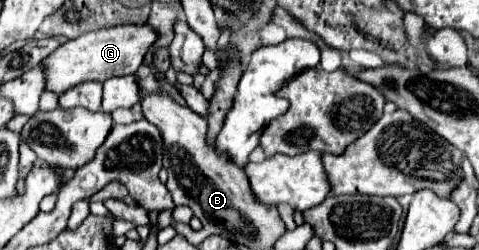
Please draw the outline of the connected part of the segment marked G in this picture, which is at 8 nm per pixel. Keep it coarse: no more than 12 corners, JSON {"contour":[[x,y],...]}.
{"contour":[[121,24],[43,60],[47,90],[135,74],[159,34]]}

